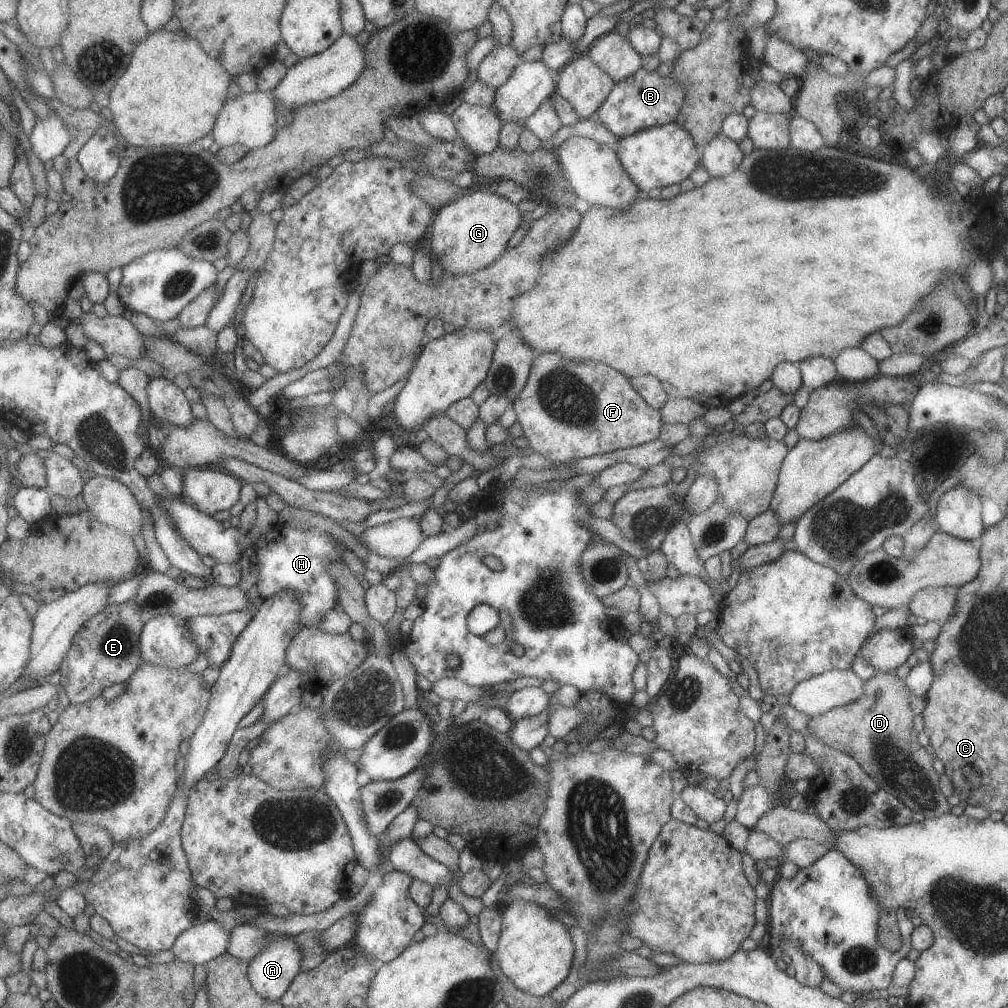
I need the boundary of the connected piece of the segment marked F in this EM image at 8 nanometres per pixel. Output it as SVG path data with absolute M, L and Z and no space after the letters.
M541 352L541 356L535 355L534 359L531 361L531 368L529 369L525 386L523 386L523 390L521 390L517 398L511 403L517 416L516 420L522 428L525 438L524 442L531 448L531 453L539 453L548 461L557 464L593 455L610 453L611 451L624 449L625 447L636 447L657 439L660 428L663 425L659 411L647 405L637 392L633 390L633 386L629 384L629 381L630 380L626 376L619 374L617 370L613 370L613 368L609 368L609 366L603 366L603 364L599 364L598 362L591 362L591 360L584 360L583 362L565 360L565 358L561 358L557 352Z

